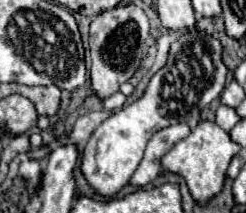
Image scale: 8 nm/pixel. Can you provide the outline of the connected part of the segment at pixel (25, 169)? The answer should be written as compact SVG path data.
M25 160L25 162L21 162L19 174L27 180L27 184L29 184L31 190L37 188L39 182L41 182L41 162L37 162L37 160Z

